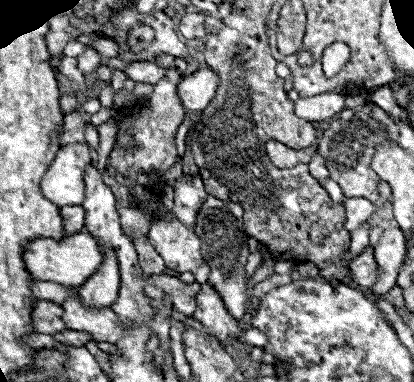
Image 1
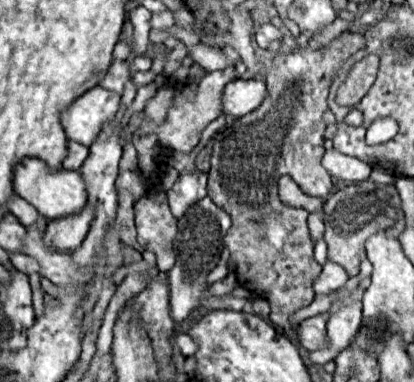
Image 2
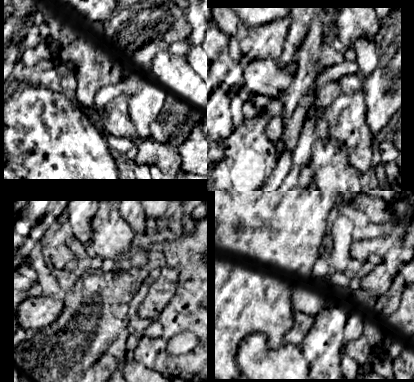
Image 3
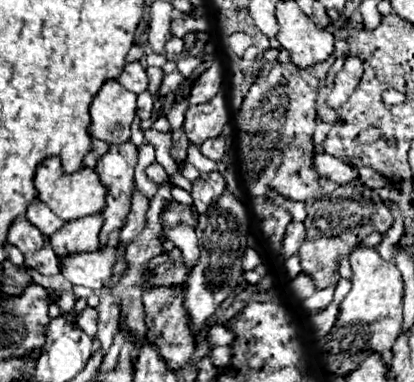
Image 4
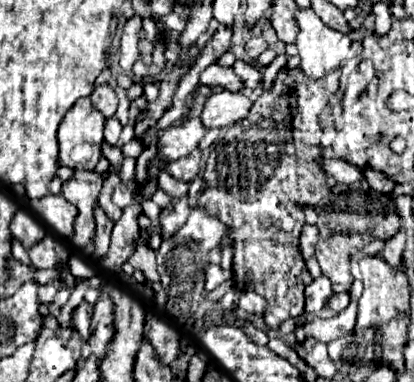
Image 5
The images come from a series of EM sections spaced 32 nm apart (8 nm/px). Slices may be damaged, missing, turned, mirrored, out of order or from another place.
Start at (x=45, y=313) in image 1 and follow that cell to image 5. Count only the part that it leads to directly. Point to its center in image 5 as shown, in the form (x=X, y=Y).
(x=30, y=231)

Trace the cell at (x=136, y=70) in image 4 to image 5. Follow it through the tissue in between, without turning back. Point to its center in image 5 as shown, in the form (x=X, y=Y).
(x=103, y=98)

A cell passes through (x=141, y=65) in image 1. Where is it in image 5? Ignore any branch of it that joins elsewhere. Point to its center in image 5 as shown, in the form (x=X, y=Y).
(x=217, y=75)

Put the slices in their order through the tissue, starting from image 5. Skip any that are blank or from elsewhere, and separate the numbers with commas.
5, 4, 3, 2, 1

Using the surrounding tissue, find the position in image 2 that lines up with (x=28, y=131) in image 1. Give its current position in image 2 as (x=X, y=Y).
(x=75, y=56)

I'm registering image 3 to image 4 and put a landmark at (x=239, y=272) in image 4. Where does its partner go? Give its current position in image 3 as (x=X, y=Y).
(x=20, y=52)

